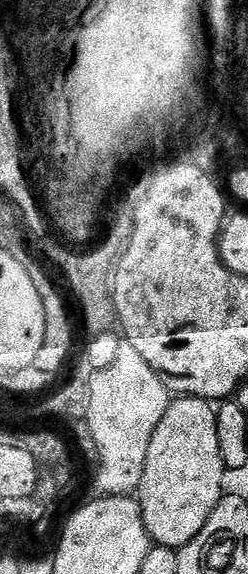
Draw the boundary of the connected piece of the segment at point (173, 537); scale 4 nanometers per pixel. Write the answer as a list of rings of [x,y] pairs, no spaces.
[[[175,397],[152,436],[142,483],[136,491],[151,539],[159,546],[189,547],[223,498],[226,473],[215,407],[204,398]]]

